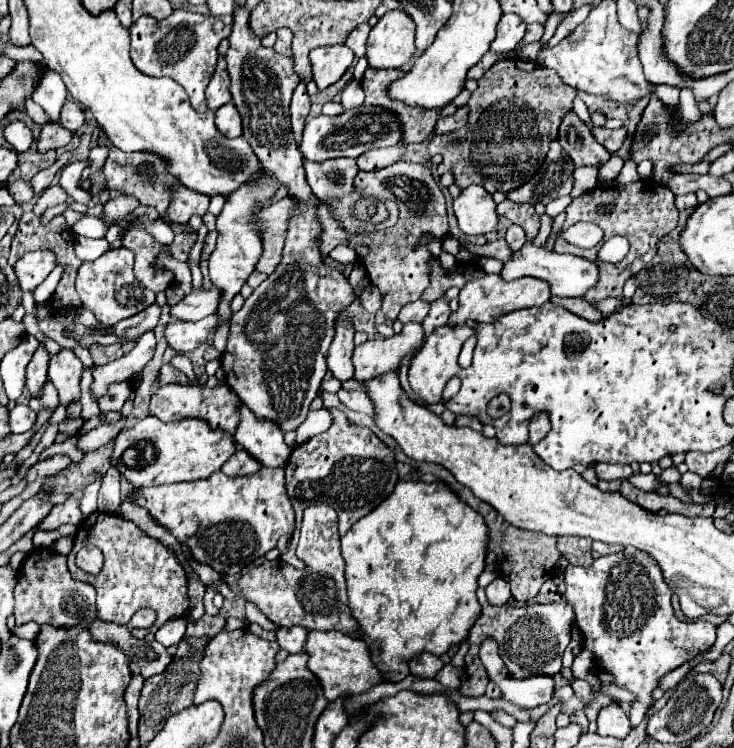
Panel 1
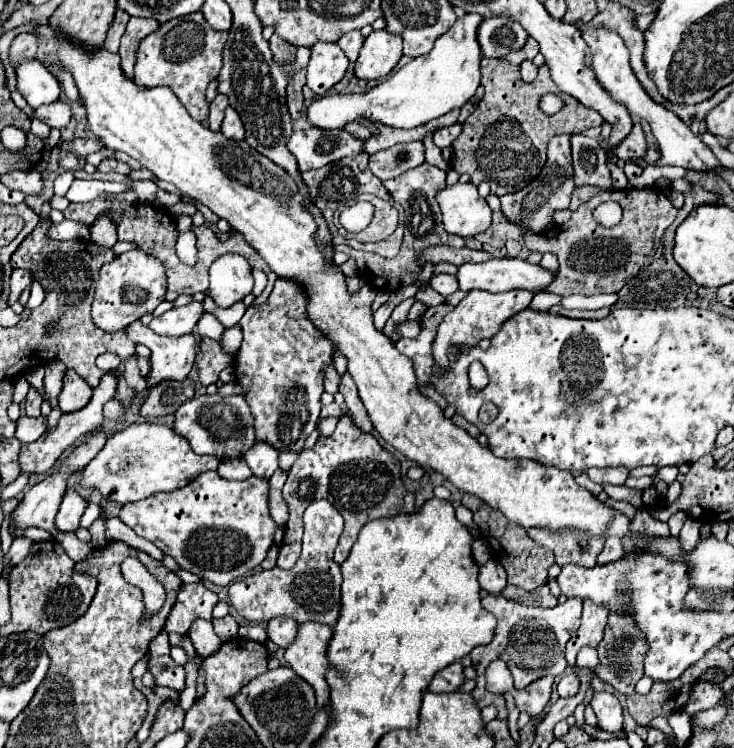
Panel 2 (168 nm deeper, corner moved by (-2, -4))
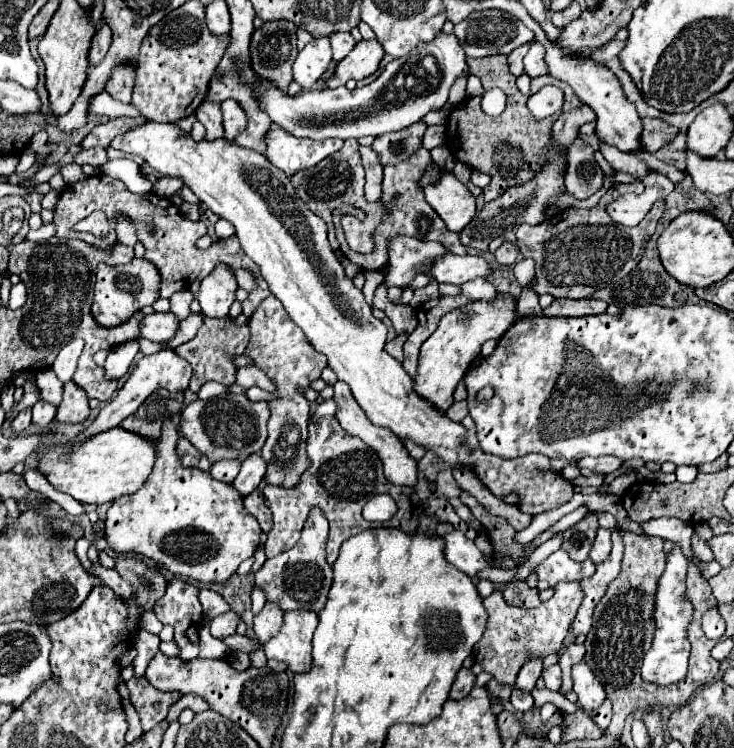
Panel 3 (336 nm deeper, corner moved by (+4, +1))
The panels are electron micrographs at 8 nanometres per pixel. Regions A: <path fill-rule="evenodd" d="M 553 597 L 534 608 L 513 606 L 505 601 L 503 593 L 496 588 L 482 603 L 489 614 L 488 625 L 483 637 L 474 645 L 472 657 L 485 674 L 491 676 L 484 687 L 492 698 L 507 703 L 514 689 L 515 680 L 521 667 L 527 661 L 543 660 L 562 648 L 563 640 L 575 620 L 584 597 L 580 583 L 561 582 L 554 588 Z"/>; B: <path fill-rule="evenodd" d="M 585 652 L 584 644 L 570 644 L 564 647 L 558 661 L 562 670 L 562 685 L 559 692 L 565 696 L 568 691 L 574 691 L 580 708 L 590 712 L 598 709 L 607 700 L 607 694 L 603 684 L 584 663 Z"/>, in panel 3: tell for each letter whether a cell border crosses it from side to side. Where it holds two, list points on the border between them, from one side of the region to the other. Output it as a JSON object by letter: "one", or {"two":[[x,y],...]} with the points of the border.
{"A":"one","B":{"two":[[583,662],[580,661],[571,669],[572,690]]}}

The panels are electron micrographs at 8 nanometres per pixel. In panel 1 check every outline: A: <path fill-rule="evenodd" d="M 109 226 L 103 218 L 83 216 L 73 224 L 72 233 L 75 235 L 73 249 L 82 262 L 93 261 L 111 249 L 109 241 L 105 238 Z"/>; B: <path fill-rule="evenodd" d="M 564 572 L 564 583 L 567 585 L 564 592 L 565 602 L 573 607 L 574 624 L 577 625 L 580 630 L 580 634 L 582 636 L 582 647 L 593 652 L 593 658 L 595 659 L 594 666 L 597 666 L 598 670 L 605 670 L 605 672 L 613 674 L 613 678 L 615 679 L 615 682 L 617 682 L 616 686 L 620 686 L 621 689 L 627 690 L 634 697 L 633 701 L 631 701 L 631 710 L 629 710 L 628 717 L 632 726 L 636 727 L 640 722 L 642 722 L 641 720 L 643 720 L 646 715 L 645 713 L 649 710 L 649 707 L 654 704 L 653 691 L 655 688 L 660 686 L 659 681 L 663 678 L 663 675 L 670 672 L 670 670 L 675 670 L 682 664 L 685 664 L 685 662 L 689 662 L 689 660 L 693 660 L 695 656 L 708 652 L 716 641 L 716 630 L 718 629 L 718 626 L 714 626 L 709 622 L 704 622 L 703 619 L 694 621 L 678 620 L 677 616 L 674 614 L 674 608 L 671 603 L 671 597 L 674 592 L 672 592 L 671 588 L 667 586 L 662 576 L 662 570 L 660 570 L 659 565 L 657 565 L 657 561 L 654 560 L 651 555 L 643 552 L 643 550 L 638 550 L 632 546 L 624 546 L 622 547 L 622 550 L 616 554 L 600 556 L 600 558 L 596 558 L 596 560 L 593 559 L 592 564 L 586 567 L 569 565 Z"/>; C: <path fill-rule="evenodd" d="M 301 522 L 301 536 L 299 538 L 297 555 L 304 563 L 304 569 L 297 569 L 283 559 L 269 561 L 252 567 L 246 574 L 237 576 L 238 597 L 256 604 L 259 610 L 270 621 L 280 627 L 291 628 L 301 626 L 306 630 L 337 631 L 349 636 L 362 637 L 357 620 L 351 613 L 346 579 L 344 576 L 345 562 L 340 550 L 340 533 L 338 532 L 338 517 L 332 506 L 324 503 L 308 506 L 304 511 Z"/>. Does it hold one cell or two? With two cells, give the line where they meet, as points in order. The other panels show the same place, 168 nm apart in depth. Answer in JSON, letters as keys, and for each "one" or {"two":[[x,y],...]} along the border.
{"A":{"two":[[75,236],[84,235],[91,238],[104,238]]},"B":"one","C":"one"}

